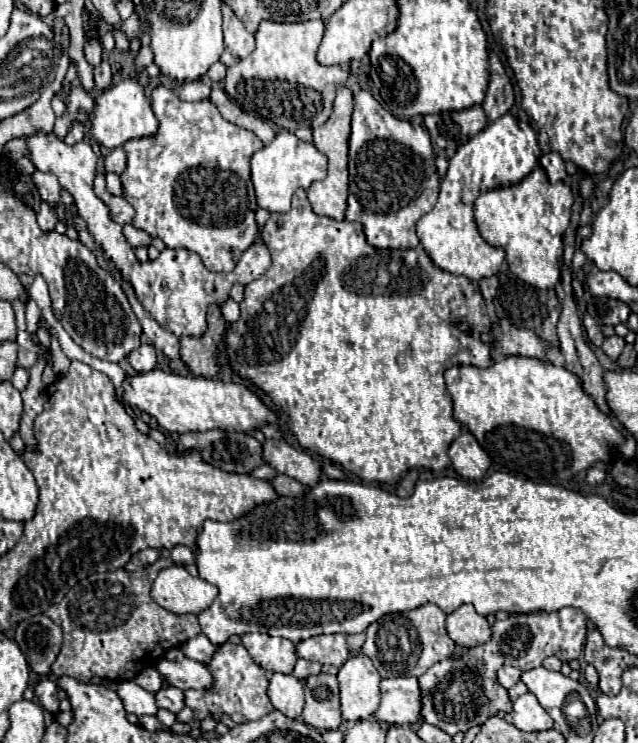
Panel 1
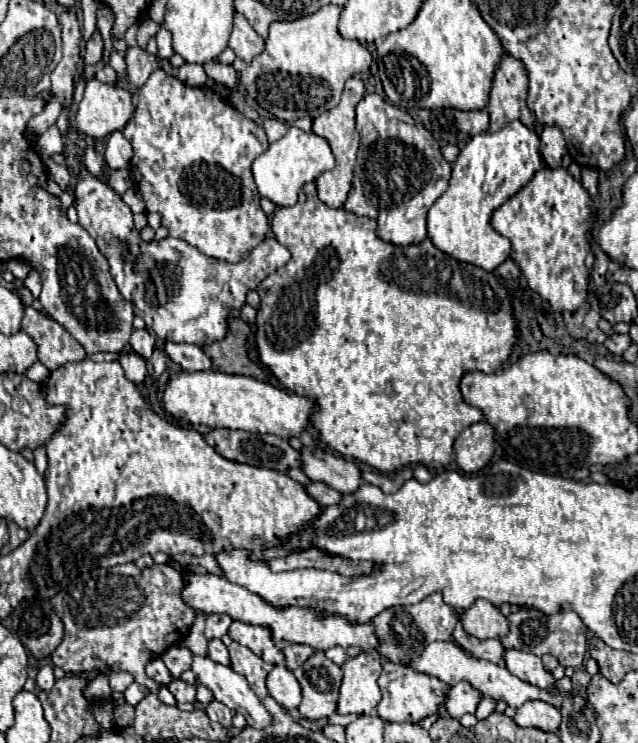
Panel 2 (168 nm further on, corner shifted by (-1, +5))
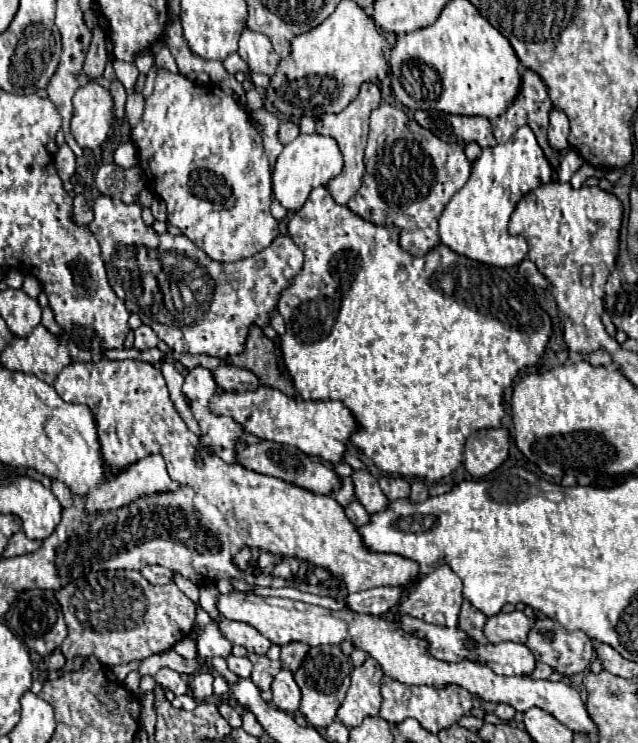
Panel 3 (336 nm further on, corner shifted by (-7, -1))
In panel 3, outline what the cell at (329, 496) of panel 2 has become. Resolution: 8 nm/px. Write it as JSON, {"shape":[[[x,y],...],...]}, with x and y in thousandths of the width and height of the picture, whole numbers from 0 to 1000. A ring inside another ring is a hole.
{"shape":[[[552,674],[549,680],[542,680],[542,693],[545,693],[545,699],[549,699],[555,707],[580,704],[580,690],[577,690],[561,674]]]}

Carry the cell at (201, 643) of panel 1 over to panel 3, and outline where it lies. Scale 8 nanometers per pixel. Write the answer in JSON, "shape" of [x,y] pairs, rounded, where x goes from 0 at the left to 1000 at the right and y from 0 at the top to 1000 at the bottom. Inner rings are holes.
{"shape":[[[361,882],[354,887],[354,892],[357,892],[357,900],[367,903],[379,914],[382,911],[392,911],[392,906],[395,906],[395,892],[392,892],[389,884],[367,884],[367,882]]]}

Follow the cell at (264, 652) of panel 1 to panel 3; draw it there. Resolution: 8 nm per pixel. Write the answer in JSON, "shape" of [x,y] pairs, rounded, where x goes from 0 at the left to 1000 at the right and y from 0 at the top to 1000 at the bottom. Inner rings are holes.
{"shape":[[[345,830],[342,836],[345,852],[364,865],[364,868],[379,868],[386,871],[392,879],[401,882],[414,882],[420,876],[420,871],[426,868],[414,855],[408,855],[408,849],[401,849],[395,841],[389,838],[376,838],[376,836],[361,836]]]}

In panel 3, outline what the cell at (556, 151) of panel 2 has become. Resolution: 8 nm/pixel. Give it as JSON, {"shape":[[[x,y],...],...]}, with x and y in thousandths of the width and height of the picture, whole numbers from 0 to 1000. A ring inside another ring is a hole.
{"shape":[[[868,147],[862,152],[862,171],[859,171],[859,190],[868,201],[884,201],[890,198],[890,184],[893,179],[893,168],[890,168],[890,157],[884,155],[884,149]]]}

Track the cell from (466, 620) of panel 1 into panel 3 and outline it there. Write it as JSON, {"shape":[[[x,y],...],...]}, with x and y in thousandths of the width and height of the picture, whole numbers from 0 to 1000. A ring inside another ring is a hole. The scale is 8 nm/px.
{"shape":[[[818,822],[803,825],[781,825],[765,833],[759,841],[759,855],[768,865],[787,865],[787,863],[806,863],[806,865],[824,865],[828,849],[837,844],[840,833],[824,830]]]}

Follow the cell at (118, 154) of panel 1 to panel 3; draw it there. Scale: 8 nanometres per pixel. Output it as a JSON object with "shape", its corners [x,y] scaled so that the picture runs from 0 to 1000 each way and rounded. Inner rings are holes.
{"shape":[[[204,190],[185,192],[185,201],[179,203],[179,219],[182,219],[185,225],[204,227],[204,225],[213,222],[213,217],[216,217],[216,203],[213,203],[210,192],[204,192]]]}

